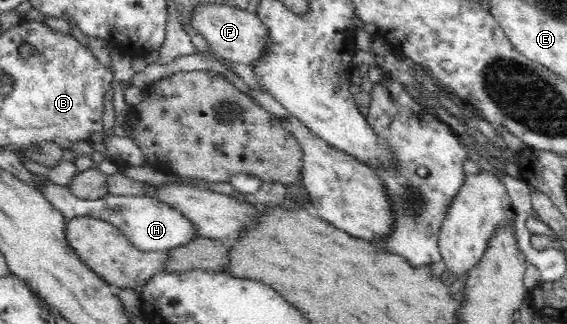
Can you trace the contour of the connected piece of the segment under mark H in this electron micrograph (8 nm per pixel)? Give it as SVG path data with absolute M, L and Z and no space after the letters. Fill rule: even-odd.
M47 181L38 190L46 199L60 210L65 218L91 217L106 220L117 227L129 239L129 242L145 252L168 251L169 249L187 244L192 238L199 237L196 228L186 216L168 204L157 200L155 196L125 196L107 194L95 200L77 198L67 188L54 182Z

